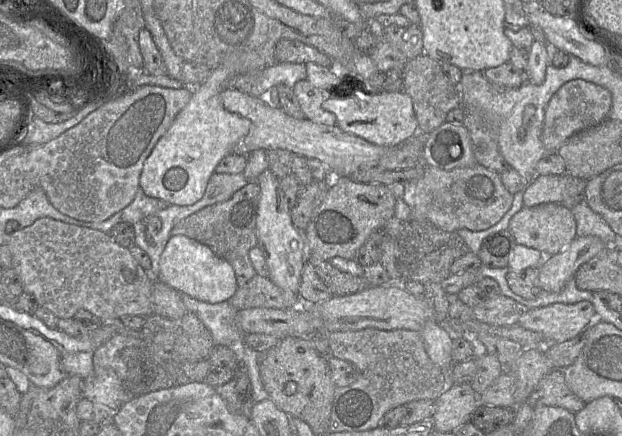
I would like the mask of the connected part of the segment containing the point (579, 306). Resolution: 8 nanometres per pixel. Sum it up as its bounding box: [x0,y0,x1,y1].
[517,301,596,343]

